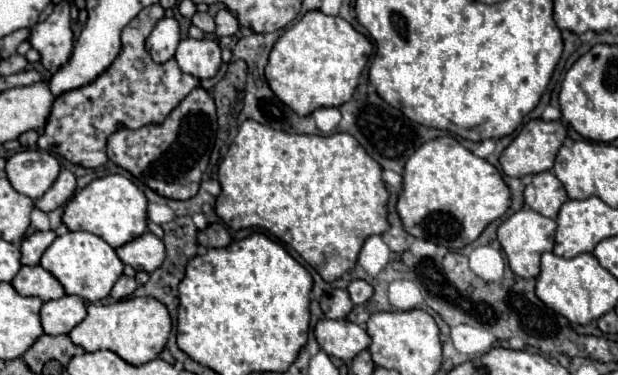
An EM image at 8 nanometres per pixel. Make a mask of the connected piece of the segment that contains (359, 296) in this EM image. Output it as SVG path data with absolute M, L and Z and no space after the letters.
M352 280L348 286L348 294L354 304L364 304L372 296L374 288L366 280Z

